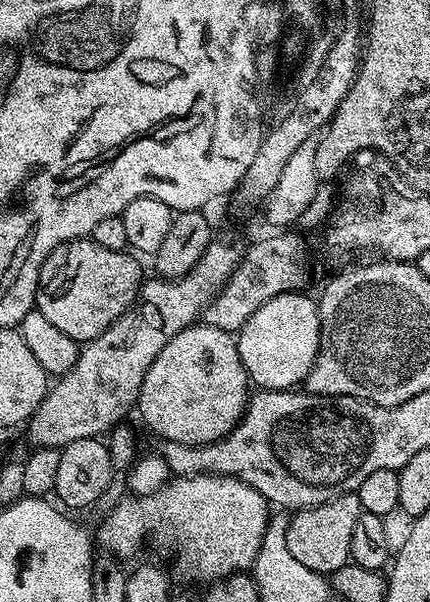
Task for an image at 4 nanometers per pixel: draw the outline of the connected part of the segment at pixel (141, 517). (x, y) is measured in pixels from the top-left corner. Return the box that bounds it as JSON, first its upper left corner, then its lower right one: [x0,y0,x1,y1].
[96,473,272,583]

